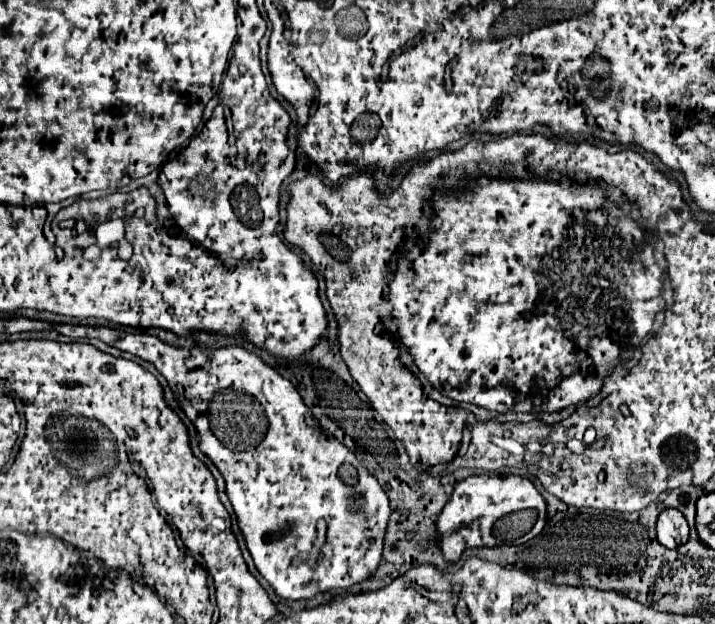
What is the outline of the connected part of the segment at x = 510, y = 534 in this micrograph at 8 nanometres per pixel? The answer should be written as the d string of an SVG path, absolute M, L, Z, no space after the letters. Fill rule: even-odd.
M471 476L455 486L453 496L445 504L443 512L437 518L439 542L445 558L449 562L459 560L465 548L473 546L499 546L499 544L523 544L535 538L547 524L547 502L537 492L535 484L521 476ZM525 508L535 508L539 518L529 532L519 532L515 522L515 512L523 512Z

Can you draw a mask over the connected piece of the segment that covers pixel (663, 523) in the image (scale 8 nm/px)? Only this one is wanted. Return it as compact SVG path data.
M667 508L659 514L657 520L657 540L659 544L663 544L665 548L679 548L681 544L685 544L689 538L689 526L685 516L675 510L675 508Z

